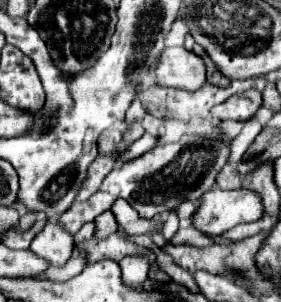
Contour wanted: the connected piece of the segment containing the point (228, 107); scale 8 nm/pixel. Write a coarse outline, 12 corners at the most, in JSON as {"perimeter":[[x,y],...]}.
{"perimeter":[[256,88],[214,108],[220,120],[248,120],[262,106]]}

